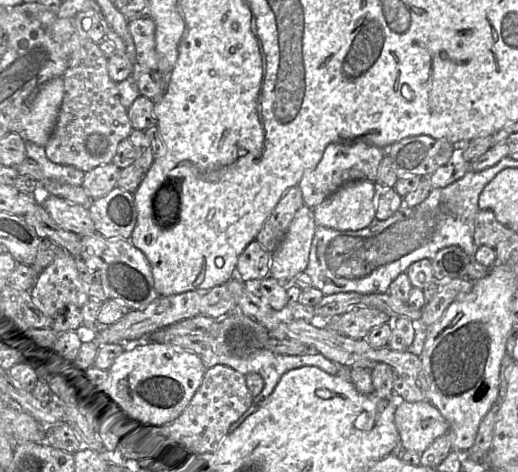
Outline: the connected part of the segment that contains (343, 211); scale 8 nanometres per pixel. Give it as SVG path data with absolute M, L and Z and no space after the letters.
M357 180L341 186L313 210L315 224L336 230L360 230L376 219L377 185Z

